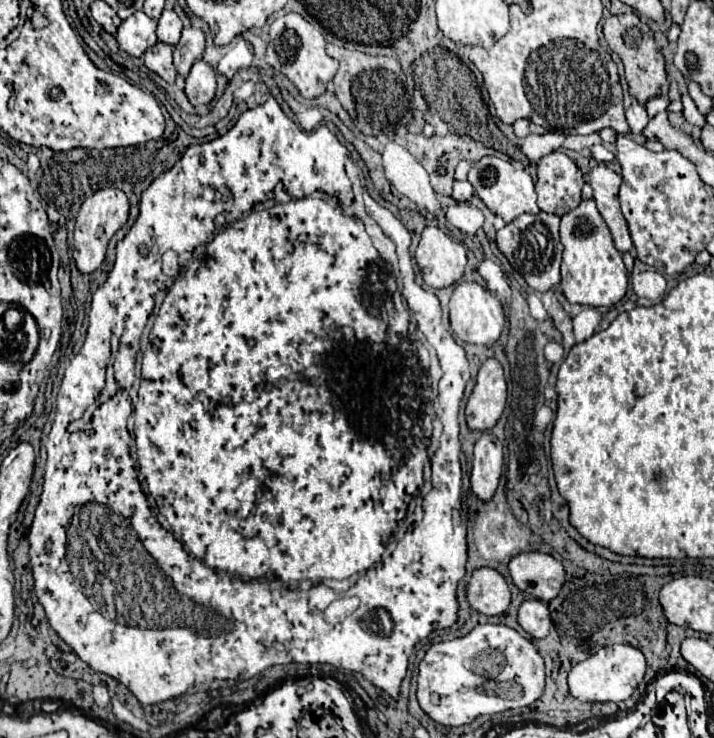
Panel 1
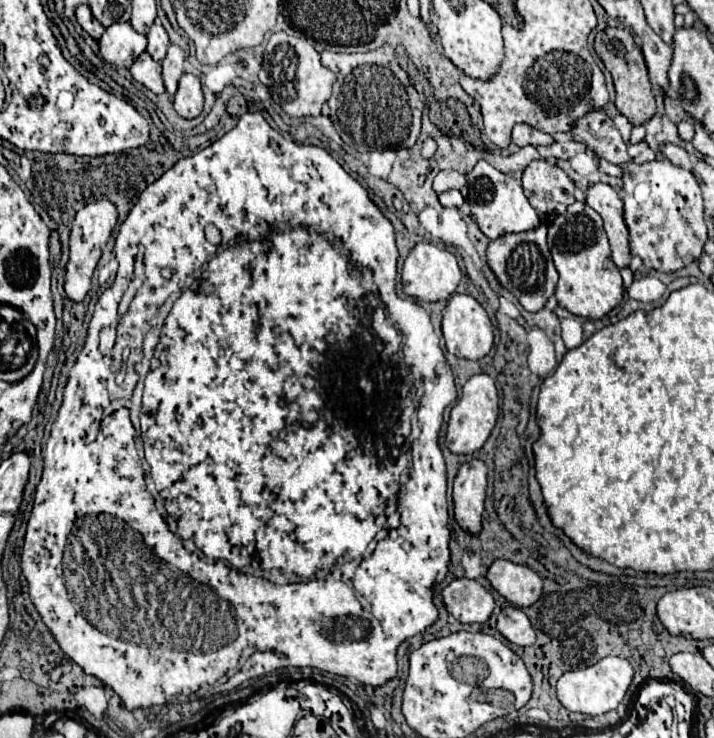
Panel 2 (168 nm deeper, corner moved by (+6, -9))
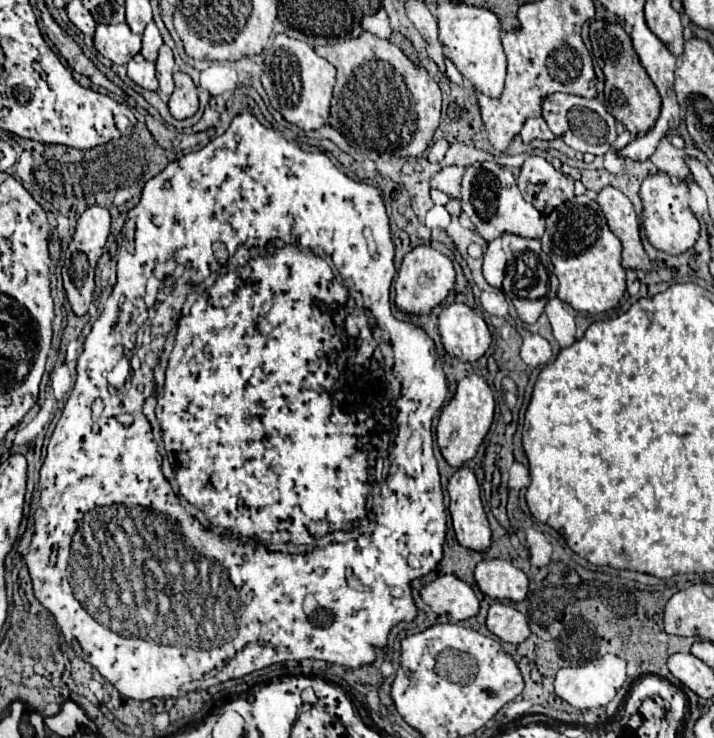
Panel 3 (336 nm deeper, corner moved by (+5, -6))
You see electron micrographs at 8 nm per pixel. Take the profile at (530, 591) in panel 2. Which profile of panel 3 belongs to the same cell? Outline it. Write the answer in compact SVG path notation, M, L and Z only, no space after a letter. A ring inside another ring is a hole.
M483 560L477 564L475 568L475 582L479 586L479 590L485 596L491 596L495 600L513 600L513 602L521 602L527 596L529 590L529 580L523 574L521 568L515 568L511 562L507 560Z

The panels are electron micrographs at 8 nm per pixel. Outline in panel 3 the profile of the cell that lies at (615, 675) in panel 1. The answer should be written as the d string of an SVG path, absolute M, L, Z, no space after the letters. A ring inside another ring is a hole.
M605 654L603 658L589 662L585 666L579 666L579 668L561 668L557 672L555 692L559 698L563 698L565 702L569 702L575 708L581 708L581 710L601 708L615 698L623 682L625 682L625 660L621 660L615 654Z

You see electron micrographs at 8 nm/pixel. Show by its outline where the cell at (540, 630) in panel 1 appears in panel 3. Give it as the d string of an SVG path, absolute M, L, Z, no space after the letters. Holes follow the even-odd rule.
M501 602L491 604L485 626L497 638L501 638L503 642L509 642L509 644L521 644L529 636L527 618L519 610L511 608L507 604L501 604Z

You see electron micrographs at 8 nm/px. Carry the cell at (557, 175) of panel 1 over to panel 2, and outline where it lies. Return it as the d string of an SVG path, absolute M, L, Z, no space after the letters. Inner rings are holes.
M532 161L524 169L522 177L524 195L530 205L536 209L540 221L554 221L560 213L572 205L574 199L574 181L558 167L548 161Z

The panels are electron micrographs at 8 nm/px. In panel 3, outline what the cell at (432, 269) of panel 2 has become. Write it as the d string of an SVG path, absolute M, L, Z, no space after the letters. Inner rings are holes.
M417 246L413 248L401 264L401 270L395 280L395 306L405 314L429 314L435 306L439 306L449 290L455 284L455 270L447 256L433 250L431 246Z

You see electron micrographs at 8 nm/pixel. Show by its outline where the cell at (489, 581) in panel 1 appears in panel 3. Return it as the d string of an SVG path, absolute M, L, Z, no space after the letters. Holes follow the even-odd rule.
M443 574L443 576L437 576L433 582L429 582L427 586L423 586L421 588L421 600L435 612L435 614L439 614L439 616L447 616L449 620L453 618L453 620L467 620L467 618L473 618L477 612L479 612L479 600L477 600L477 596L475 596L475 592L473 592L473 588L469 586L469 584L465 584L463 580L459 580L457 576L453 576L453 574Z

